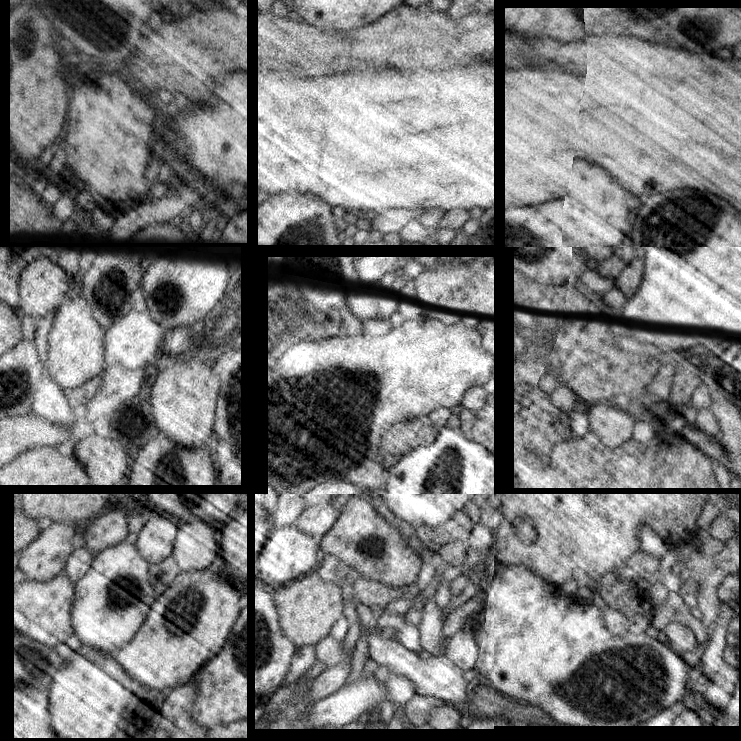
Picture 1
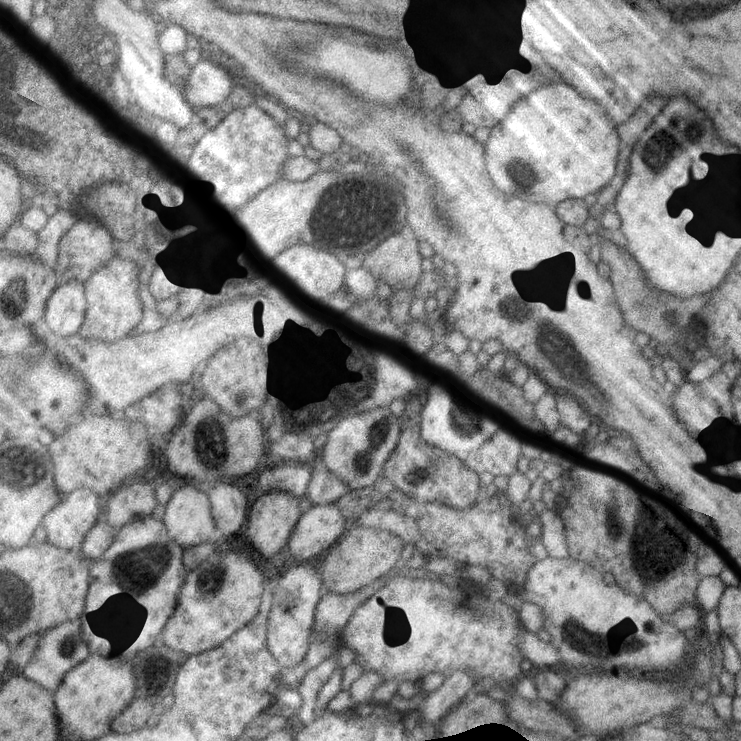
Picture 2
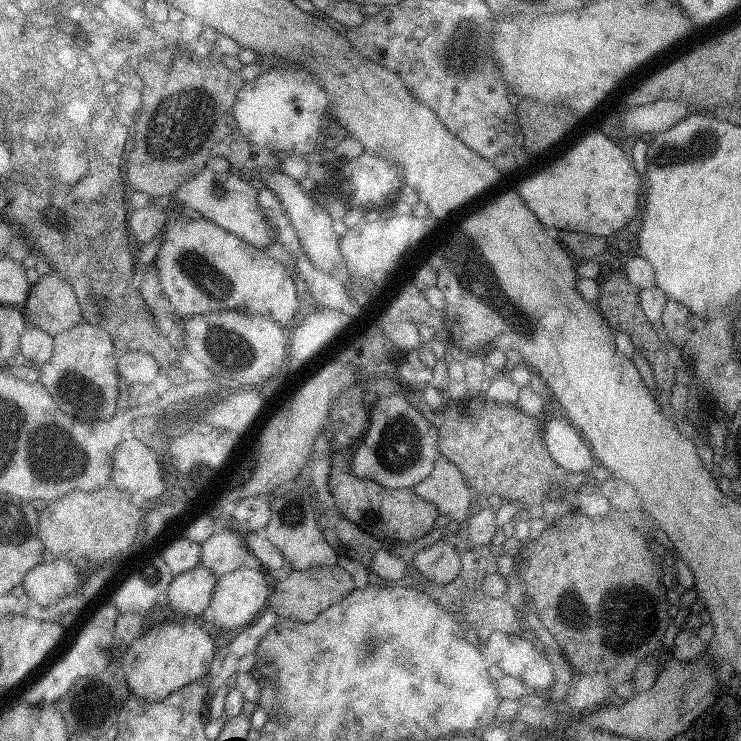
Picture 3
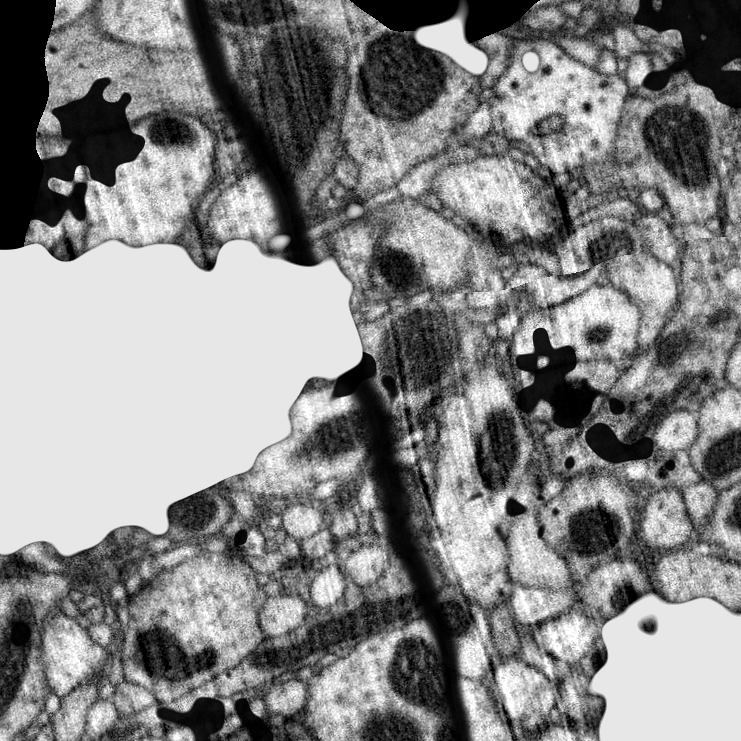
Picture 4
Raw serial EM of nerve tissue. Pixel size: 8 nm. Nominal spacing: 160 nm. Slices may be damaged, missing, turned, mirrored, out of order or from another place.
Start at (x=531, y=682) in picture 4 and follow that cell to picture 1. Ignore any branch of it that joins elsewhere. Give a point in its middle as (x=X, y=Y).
(x=289, y=553)

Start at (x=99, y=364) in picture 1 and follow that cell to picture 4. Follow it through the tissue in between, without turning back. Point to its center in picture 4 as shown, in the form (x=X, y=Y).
(x=726, y=446)

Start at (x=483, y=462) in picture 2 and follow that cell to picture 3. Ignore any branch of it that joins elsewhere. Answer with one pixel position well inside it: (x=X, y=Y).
(x=448, y=489)

